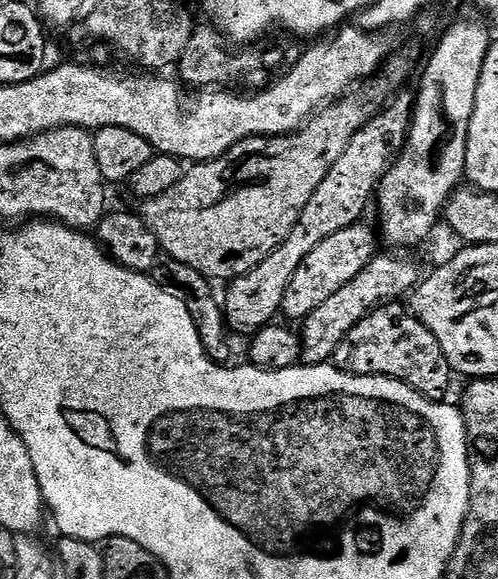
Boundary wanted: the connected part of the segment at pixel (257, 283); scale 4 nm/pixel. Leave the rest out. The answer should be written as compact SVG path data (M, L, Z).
M404 90L393 96L378 115L370 118L370 122L366 122L358 134L350 138L338 162L330 166L330 174L322 178L318 190L314 190L310 202L306 202L300 211L298 222L294 222L294 230L286 234L286 242L282 242L274 254L262 258L254 270L246 270L246 274L227 285L228 293L222 296L222 307L227 327L233 333L241 332L245 338L251 338L258 330L273 323L281 315L286 286L290 286L290 278L294 278L298 266L306 262L306 254L310 254L318 242L326 242L330 234L338 234L338 230L346 230L346 226L361 223L363 216L360 215L367 210L368 204L370 208L373 203L380 179L404 149L408 129L412 126L413 107L413 93Z

